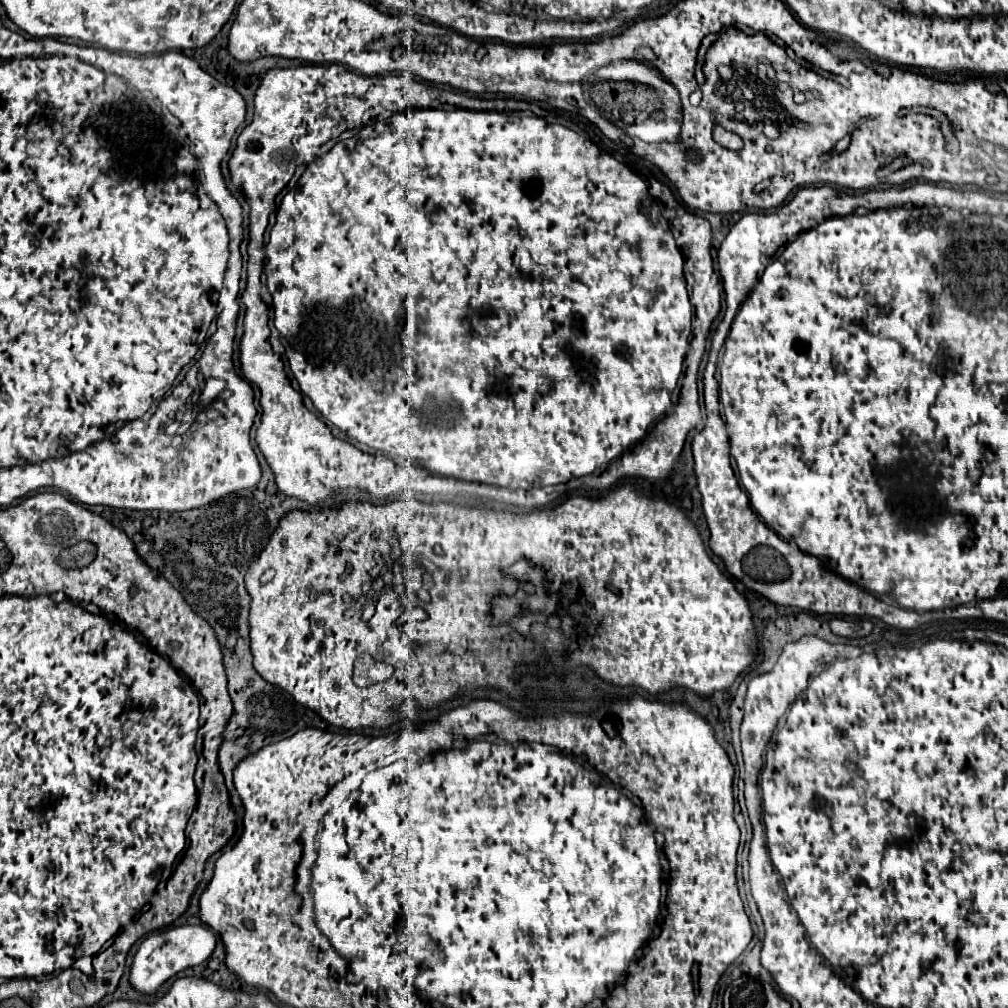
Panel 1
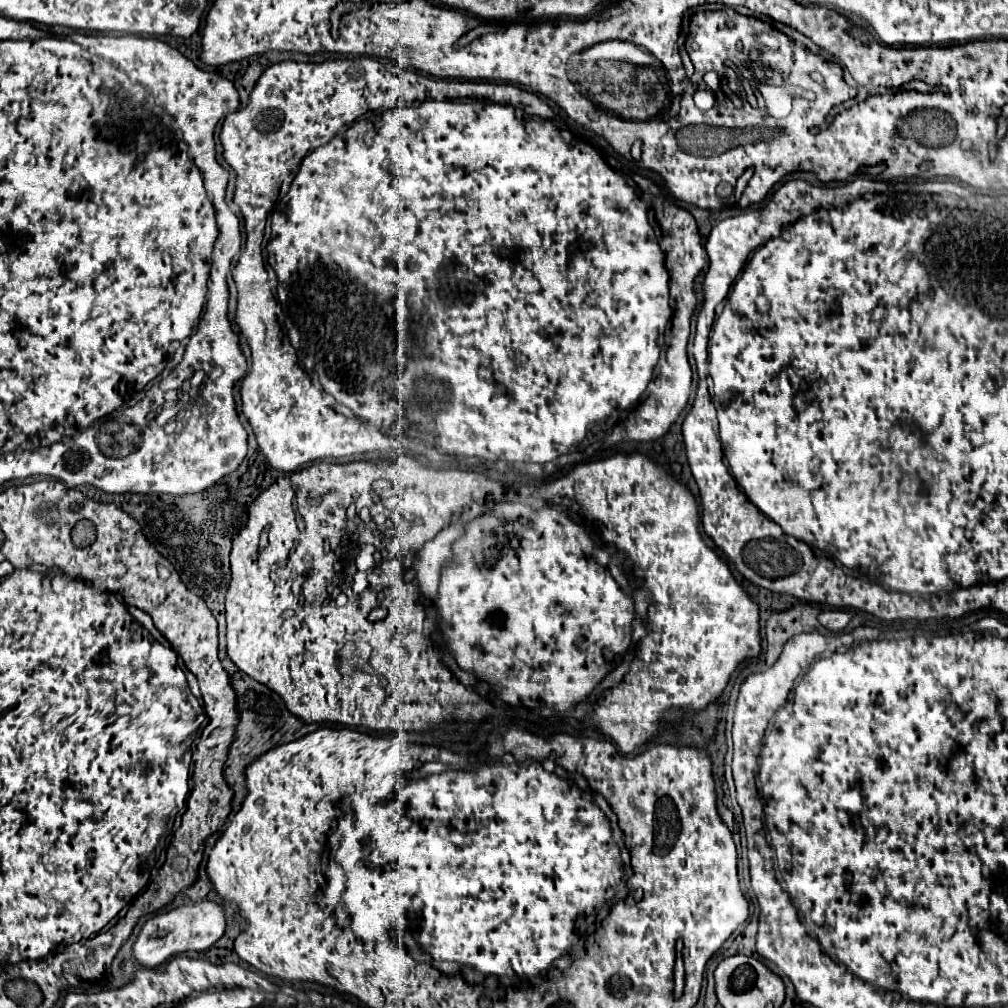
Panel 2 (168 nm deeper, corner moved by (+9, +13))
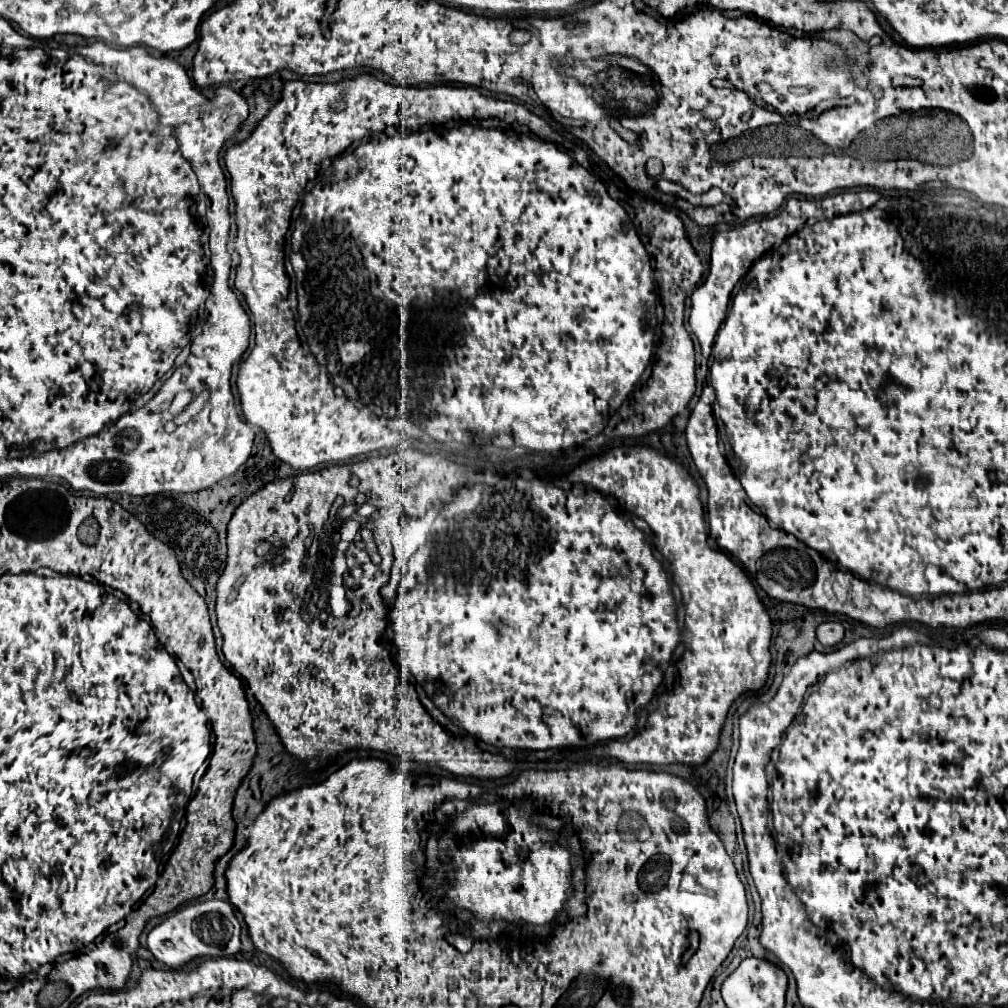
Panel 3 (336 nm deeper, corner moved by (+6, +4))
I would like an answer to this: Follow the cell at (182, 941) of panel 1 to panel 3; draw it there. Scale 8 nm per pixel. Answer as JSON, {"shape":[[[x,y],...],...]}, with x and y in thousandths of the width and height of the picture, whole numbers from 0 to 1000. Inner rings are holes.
{"shape":[[[224,893],[192,895],[181,903],[175,903],[161,917],[153,919],[147,927],[145,942],[153,948],[155,954],[169,962],[179,960],[196,948],[230,948],[238,942],[238,917],[230,905],[230,897]]]}

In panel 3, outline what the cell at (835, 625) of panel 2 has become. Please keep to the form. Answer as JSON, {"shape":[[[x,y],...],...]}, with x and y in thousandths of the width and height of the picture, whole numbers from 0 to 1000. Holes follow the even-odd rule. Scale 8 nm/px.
{"shape":[[[815,617],[810,629],[817,641],[829,641],[837,633],[837,621],[833,617]]]}

